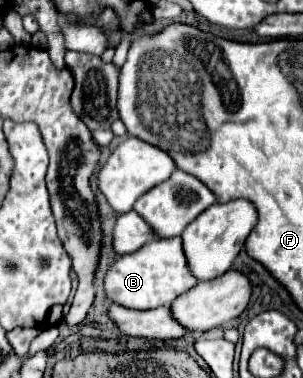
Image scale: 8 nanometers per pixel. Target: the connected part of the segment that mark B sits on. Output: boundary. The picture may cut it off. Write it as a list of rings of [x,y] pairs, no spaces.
[[[157,238],[133,254],[121,256],[105,276],[105,294],[115,304],[135,310],[149,310],[159,306],[171,306],[171,302],[183,292],[191,290],[197,278],[189,272],[189,264],[183,252],[181,238]]]

